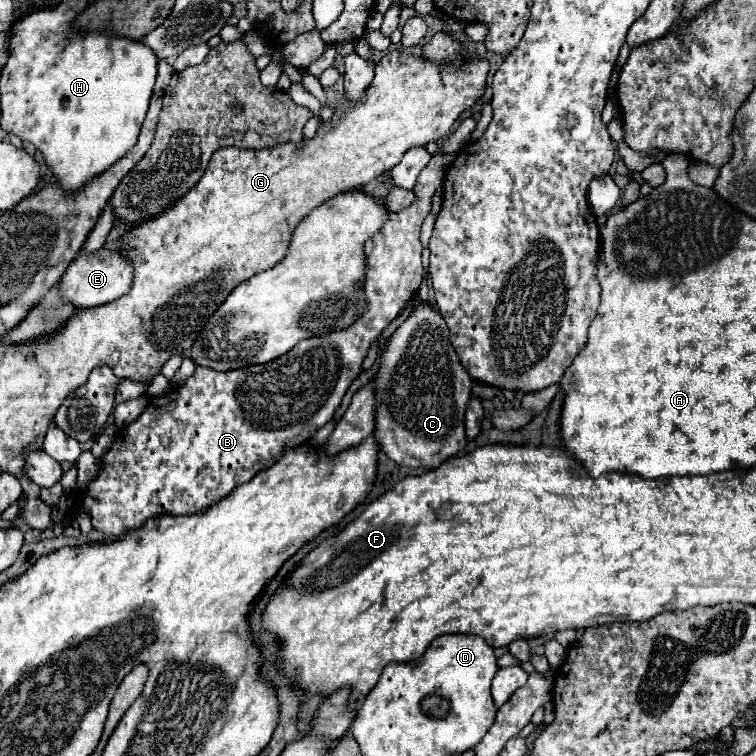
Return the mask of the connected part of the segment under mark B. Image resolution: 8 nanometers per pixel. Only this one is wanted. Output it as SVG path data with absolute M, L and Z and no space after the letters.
M447 152L433 156L421 170L417 184L413 186L415 200L405 210L389 212L387 222L381 226L381 230L365 242L363 290L367 306L363 314L353 322L353 326L301 340L293 350L267 364L245 366L231 372L195 368L195 374L183 386L173 388L161 398L153 398L145 412L117 434L115 444L103 456L97 480L89 484L79 500L79 506L91 514L93 528L105 532L109 538L119 538L161 512L181 516L203 512L217 500L225 498L233 488L249 482L257 472L275 464L285 450L297 448L307 442L333 418L351 382L361 372L361 364L373 342L381 336L389 322L397 318L403 306L419 292L423 284L425 270L421 262L423 246L419 240L419 230L423 218L431 212L431 198L435 190L441 188L445 170L453 162L453 158L455 156Z

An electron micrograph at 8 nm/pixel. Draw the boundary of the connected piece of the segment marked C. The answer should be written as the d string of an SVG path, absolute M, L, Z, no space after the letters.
M429 304L417 306L415 312L393 332L387 350L381 358L381 368L373 378L377 388L377 428L381 450L407 468L437 468L467 444L465 438L465 408L471 398L471 378L461 368L457 354L449 342L449 330L443 316Z

